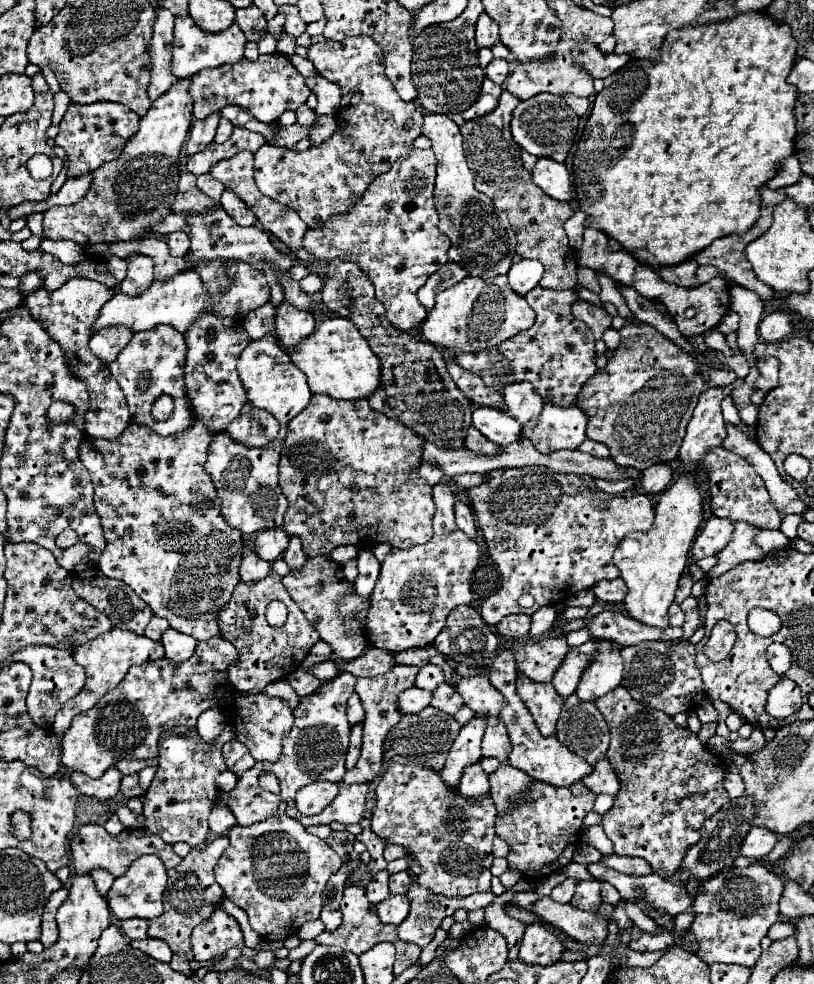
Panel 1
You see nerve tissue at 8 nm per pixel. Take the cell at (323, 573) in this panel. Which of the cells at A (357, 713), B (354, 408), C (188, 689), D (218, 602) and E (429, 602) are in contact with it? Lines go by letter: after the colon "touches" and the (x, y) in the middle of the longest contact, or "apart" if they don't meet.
A: apart
B: touches (318, 554)
C: apart
D: apart
E: touches (364, 622)

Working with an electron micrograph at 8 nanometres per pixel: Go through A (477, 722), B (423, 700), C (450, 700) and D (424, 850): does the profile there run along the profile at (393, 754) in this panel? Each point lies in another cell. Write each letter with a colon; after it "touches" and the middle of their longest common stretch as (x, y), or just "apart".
A: touches (450, 748)
B: touches (416, 712)
C: touches (441, 710)
D: touches (415, 763)

